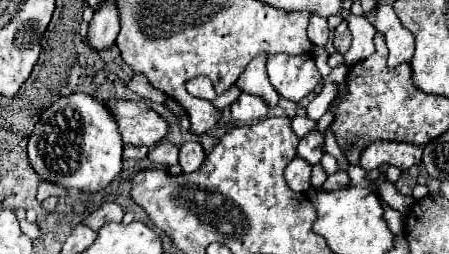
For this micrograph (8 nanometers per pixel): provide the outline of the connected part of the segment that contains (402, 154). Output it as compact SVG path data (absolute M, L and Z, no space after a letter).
M380 140L380 142L368 144L362 150L360 166L364 170L368 170L368 172L376 170L376 168L380 168L384 164L398 166L400 170L408 170L410 166L420 164L420 158L422 158L422 148L416 146L416 144Z

